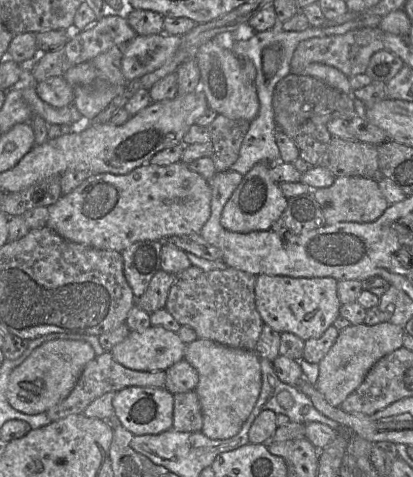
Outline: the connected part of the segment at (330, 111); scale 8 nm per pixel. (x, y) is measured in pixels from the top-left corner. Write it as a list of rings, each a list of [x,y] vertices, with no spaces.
[[[293,73],[277,83],[273,93],[273,110],[278,130],[293,140],[299,149],[299,157],[312,166],[321,163],[332,139],[328,122],[332,119],[350,121],[357,116],[355,101],[350,94],[330,87],[315,77]]]

